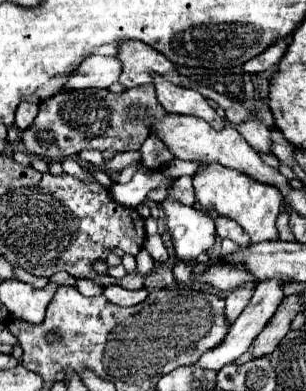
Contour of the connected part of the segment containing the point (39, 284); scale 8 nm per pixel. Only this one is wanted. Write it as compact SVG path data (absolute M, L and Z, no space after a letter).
M16 267L16 275L18 275L22 281L30 283L32 287L36 287L36 289L42 289L42 287L46 287L46 285L48 285L48 279L46 279L46 277L32 277L32 275L24 273L24 271L22 271L22 269L18 269L18 267Z

